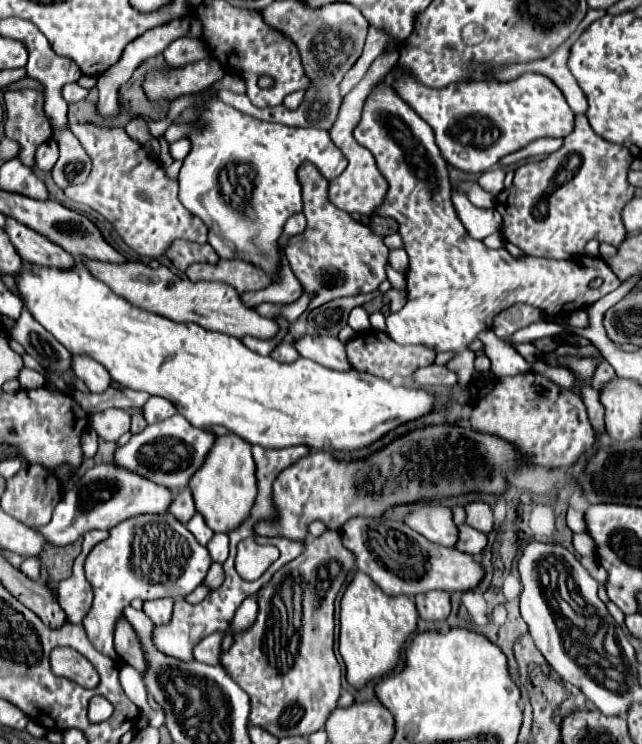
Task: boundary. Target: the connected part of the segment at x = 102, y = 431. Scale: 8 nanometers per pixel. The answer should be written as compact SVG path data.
M107 409L95 415L95 423L91 421L91 427L95 427L97 435L105 441L117 441L123 433L131 427L131 415L123 409Z

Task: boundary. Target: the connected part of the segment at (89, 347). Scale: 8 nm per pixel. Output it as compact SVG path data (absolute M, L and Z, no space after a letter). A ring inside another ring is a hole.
M23 261L21 271L13 279L19 297L33 319L49 329L49 333L53 333L53 337L61 341L73 355L89 355L107 367L117 385L129 385L133 391L145 391L171 401L177 411L195 427L223 425L241 439L265 449L309 445L311 449L319 451L327 441L337 451L361 449L381 439L397 425L429 413L435 399L435 395L425 389L403 385L393 387L389 381L377 379L369 373L341 373L317 365L305 357L299 357L293 363L279 363L271 357L253 353L237 337L209 331L195 323L177 323L157 313L137 309L113 293L103 281L93 277L83 261L77 261L69 269L41 267L37 263Z

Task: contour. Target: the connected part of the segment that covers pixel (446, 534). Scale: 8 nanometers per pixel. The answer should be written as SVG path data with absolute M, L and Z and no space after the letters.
M415 503L411 515L405 517L405 523L427 537L429 541L455 549L459 539L459 529L453 521L453 513L449 507L439 503Z

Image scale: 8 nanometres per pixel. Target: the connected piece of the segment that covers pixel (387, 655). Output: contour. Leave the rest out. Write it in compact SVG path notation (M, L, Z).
M357 571L355 579L347 585L341 599L341 635L339 635L339 653L347 667L347 681L355 689L363 689L367 683L377 681L379 677L391 673L399 659L401 649L411 633L417 629L417 609L409 597L385 597L369 575Z

